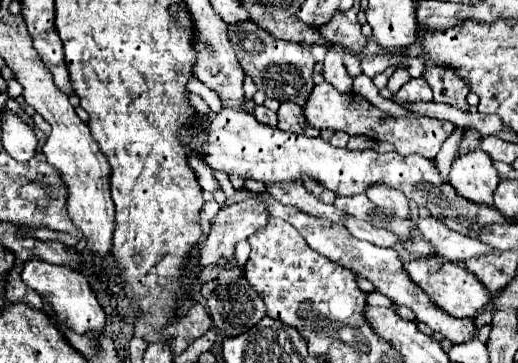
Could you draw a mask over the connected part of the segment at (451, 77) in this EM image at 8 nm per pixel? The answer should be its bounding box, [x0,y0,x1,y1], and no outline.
[424,60,470,110]

